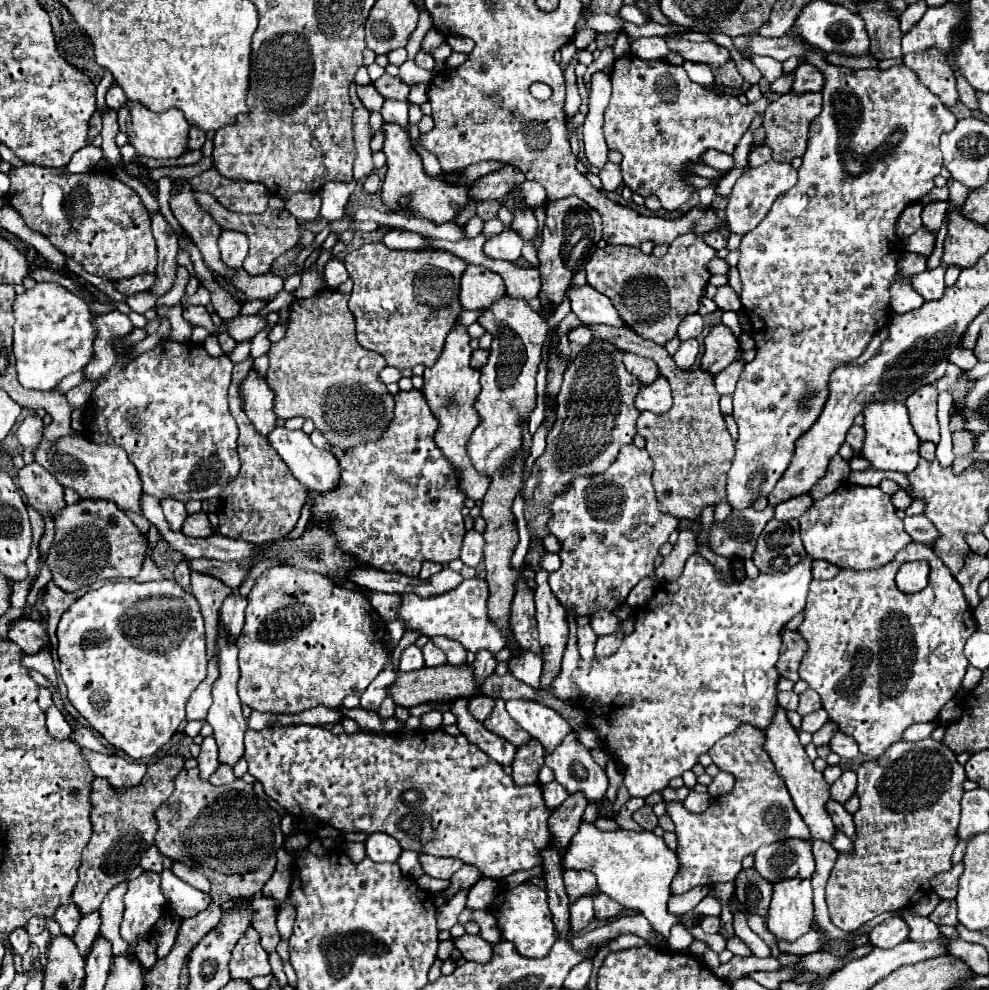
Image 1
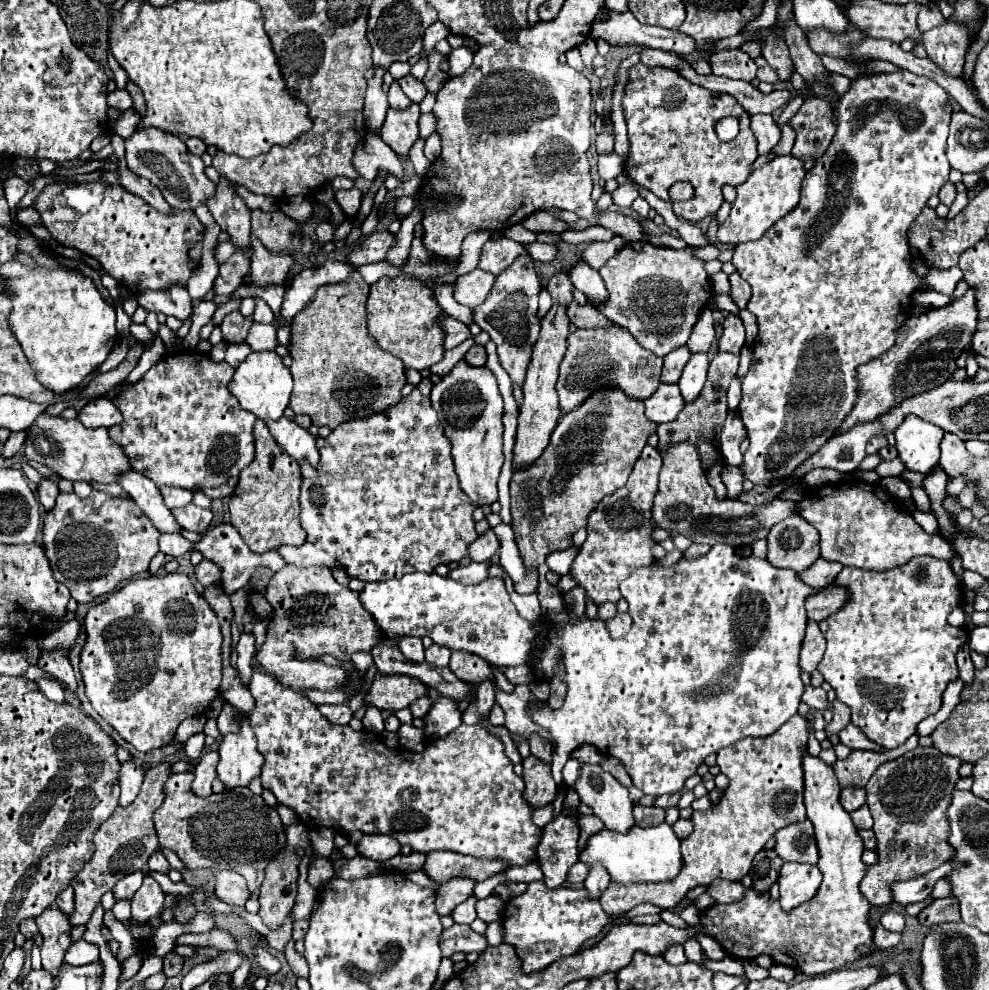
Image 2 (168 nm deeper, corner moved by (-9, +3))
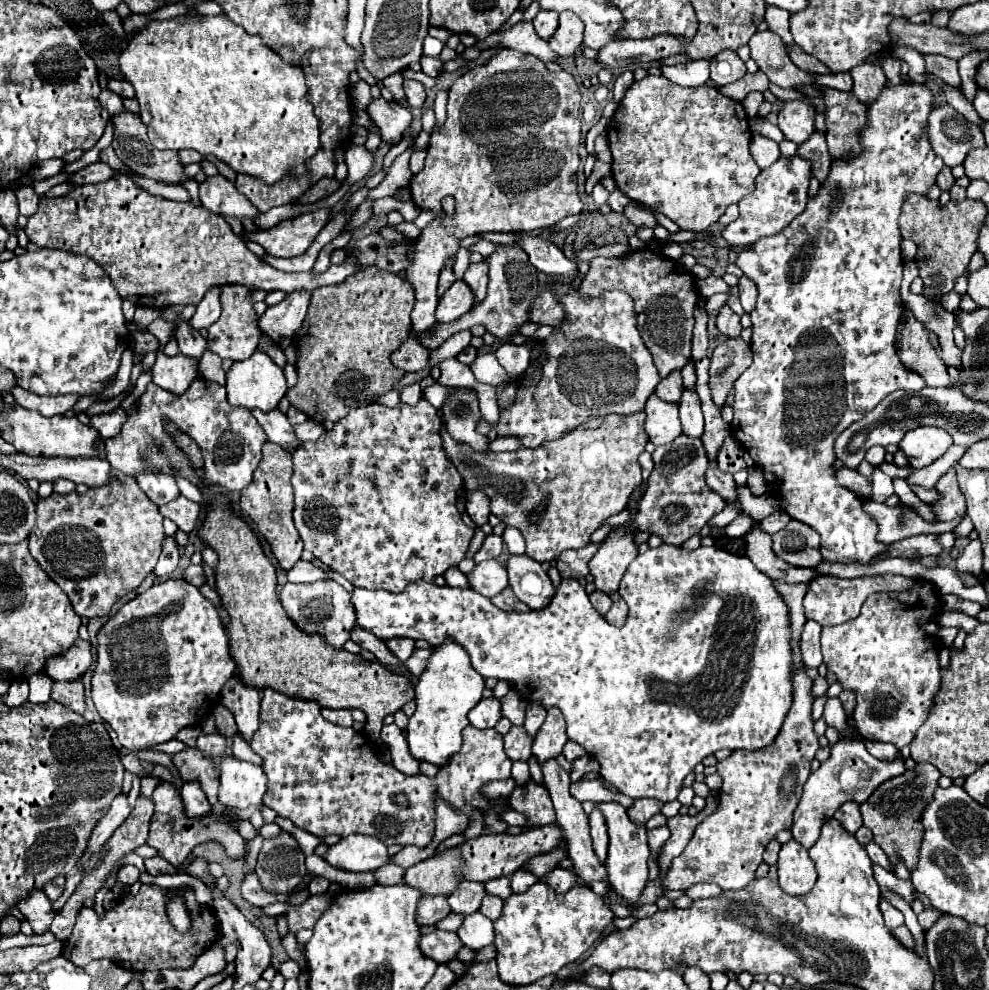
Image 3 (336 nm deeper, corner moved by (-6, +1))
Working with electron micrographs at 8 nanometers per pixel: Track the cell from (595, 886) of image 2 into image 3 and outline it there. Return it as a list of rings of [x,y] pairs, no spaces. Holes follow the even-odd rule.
[[[595,806],[593,812],[589,814],[589,828],[591,828],[591,838],[593,838],[595,854],[601,858],[601,862],[605,862],[605,858],[607,858],[607,844],[609,844],[609,836],[607,836],[605,816],[603,816],[603,812],[601,812],[597,806]]]

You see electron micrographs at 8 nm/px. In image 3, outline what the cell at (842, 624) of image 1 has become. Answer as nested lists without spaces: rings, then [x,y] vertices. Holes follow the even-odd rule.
[[[917,580],[913,590],[901,594],[873,594],[855,620],[821,630],[821,648],[829,672],[837,674],[845,690],[855,690],[857,694],[853,718],[865,740],[889,742],[901,750],[911,744],[917,728],[933,708],[933,698],[941,682],[941,644],[937,642],[935,646],[931,636],[919,628],[919,622],[929,622],[935,612],[941,612],[935,586]]]

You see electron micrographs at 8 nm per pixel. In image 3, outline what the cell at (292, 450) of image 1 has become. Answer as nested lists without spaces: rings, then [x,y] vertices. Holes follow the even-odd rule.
[[[275,408],[271,412],[261,412],[261,410],[253,410],[251,412],[255,416],[255,420],[259,422],[259,426],[265,430],[267,438],[279,446],[283,444],[291,444],[295,442],[295,432],[293,432],[293,426],[289,424],[287,416]]]

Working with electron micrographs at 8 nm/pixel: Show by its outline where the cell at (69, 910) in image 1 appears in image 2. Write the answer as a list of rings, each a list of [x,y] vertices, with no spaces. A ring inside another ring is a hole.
[[[66,888],[64,892],[60,892],[60,896],[56,898],[56,906],[66,914],[70,916],[74,912],[74,890],[72,888]]]

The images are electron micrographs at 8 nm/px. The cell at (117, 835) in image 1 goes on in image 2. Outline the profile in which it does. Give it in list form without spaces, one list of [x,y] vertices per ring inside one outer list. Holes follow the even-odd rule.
[[[160,762],[158,766],[152,766],[146,776],[144,776],[144,784],[140,788],[140,796],[136,796],[136,800],[128,806],[122,808],[118,806],[116,812],[108,818],[108,822],[102,824],[102,828],[96,832],[94,836],[94,856],[90,858],[90,862],[84,866],[84,870],[76,876],[76,880],[72,880],[72,888],[76,894],[76,908],[74,914],[70,916],[72,924],[86,924],[94,912],[94,908],[98,906],[100,898],[112,890],[112,886],[122,880],[124,876],[142,870],[148,870],[148,858],[158,850],[158,836],[156,836],[156,828],[152,822],[152,816],[156,812],[156,808],[160,808],[162,800],[164,800],[164,784],[170,776],[170,764],[168,762]]]

